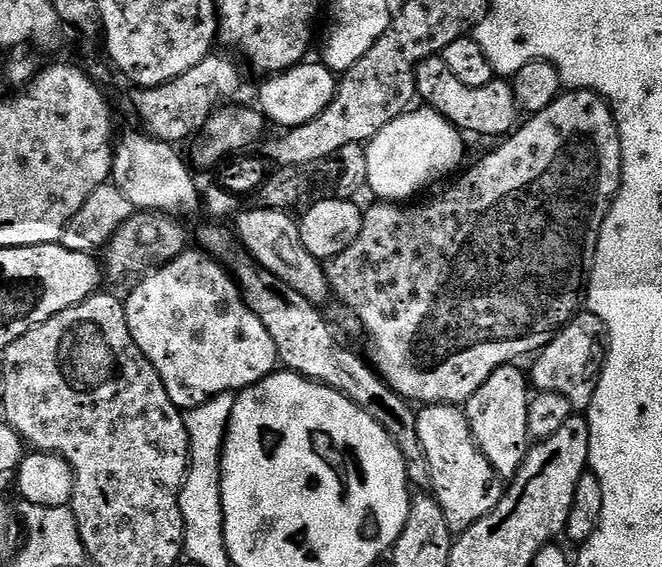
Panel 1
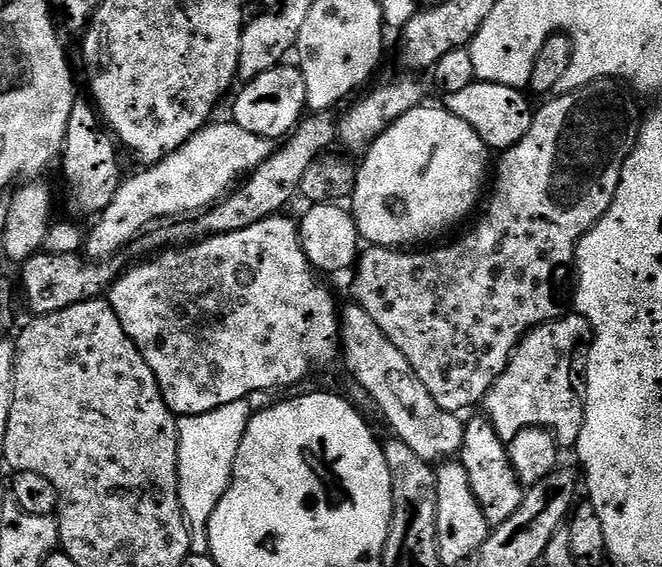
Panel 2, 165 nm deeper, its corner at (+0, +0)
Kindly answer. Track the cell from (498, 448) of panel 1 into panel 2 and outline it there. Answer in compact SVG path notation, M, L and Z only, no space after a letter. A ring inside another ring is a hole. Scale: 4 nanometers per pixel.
M477 414L472 421L469 419L465 423L458 463L466 470L466 478L470 478L470 490L474 490L474 498L478 498L478 506L482 506L488 525L506 522L506 518L522 506L525 485L521 484L508 461L505 440L498 438L494 426L483 415Z

